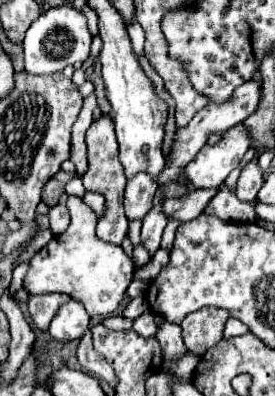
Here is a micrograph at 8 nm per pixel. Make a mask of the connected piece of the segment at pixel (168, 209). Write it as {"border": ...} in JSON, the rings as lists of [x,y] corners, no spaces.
{"border":[[[194,189],[190,193],[186,193],[184,197],[166,199],[162,203],[162,211],[168,215],[170,221],[188,223],[188,221],[196,219],[202,213],[202,209],[214,197],[214,193],[216,191],[200,191],[200,189]]]}

